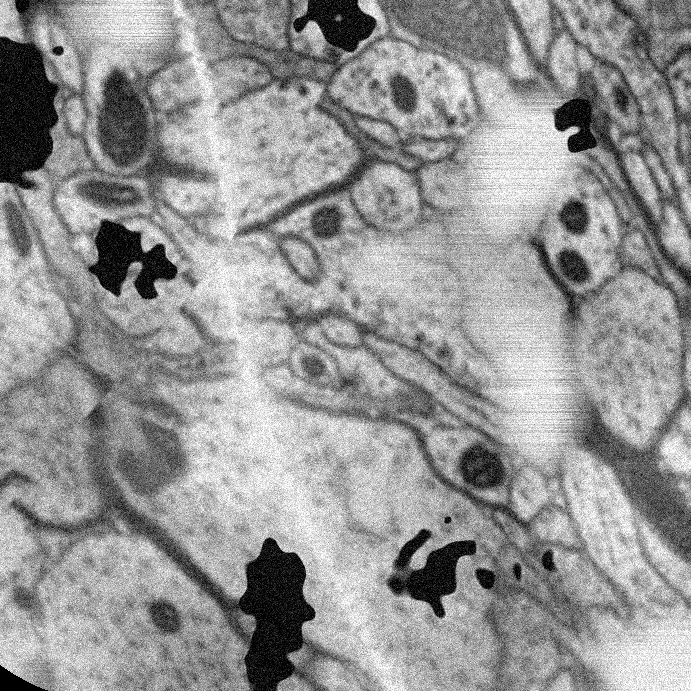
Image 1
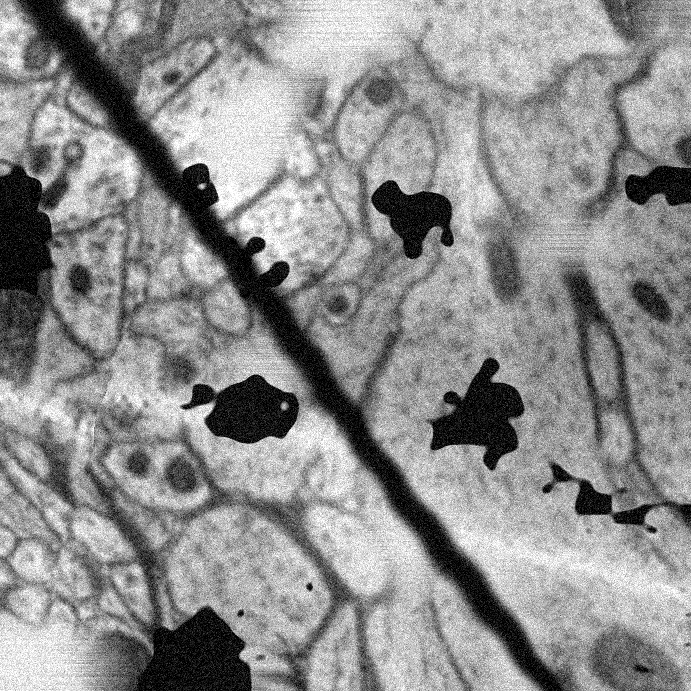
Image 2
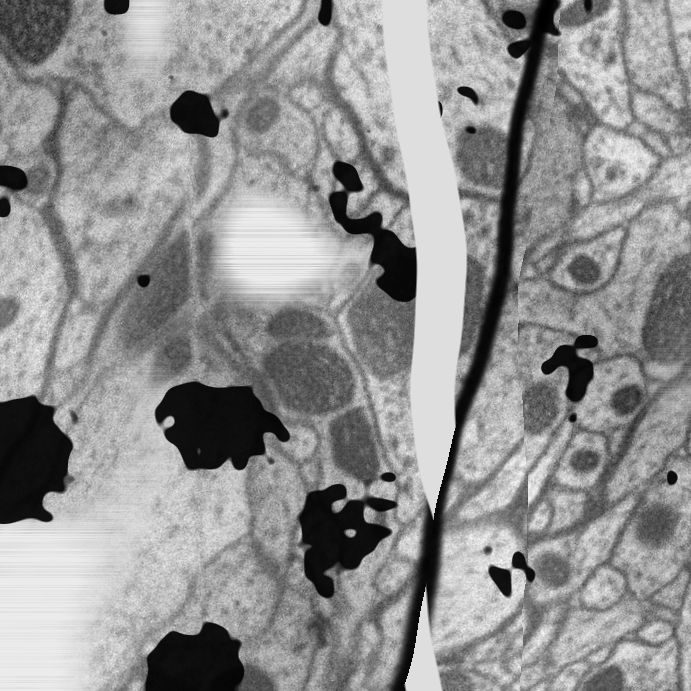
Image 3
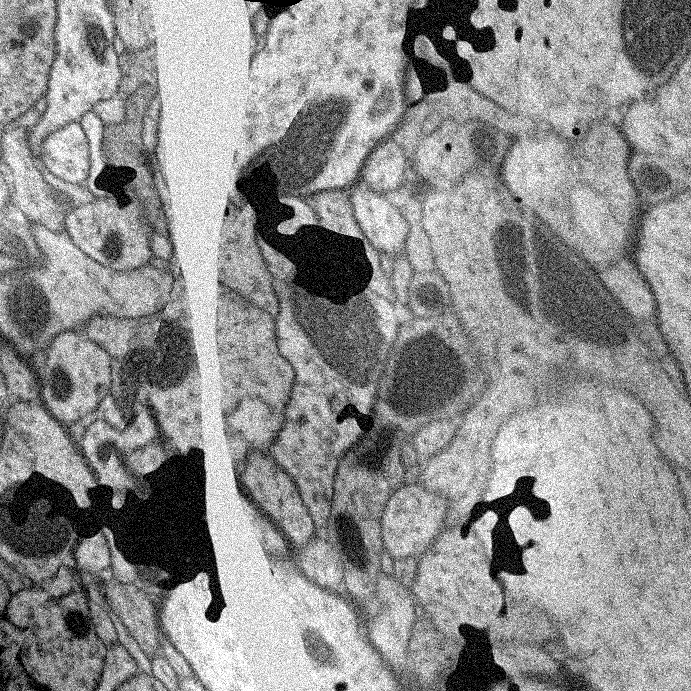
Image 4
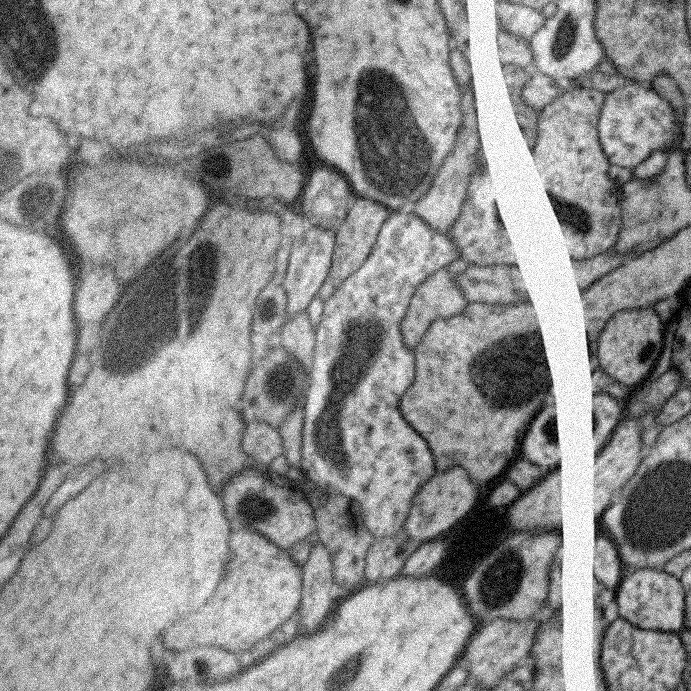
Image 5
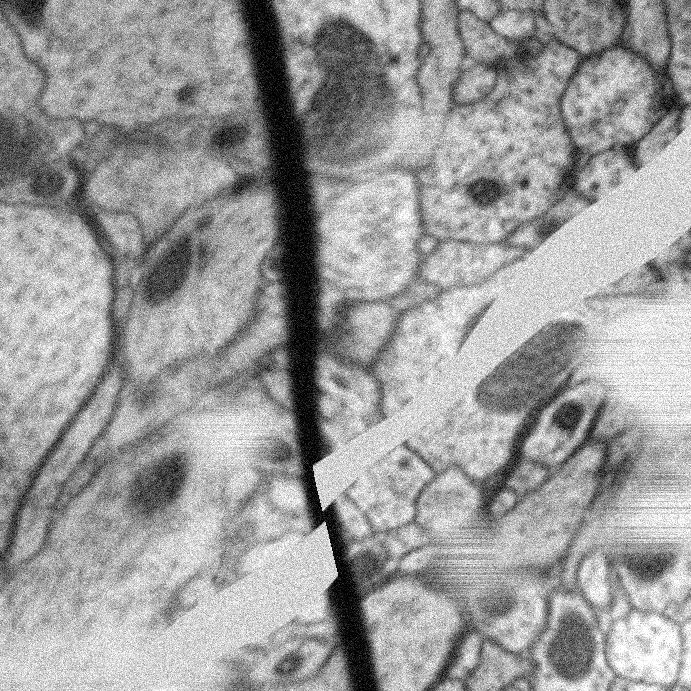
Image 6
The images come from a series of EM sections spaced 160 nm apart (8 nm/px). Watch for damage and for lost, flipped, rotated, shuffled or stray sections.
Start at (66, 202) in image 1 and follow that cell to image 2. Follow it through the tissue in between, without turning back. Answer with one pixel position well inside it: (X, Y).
(318, 100)

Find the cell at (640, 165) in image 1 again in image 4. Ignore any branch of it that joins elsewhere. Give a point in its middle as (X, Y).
(91, 554)

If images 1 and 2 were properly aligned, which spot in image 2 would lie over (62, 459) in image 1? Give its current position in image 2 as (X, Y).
(552, 135)

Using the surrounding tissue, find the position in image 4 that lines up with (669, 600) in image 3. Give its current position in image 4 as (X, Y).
(16, 587)

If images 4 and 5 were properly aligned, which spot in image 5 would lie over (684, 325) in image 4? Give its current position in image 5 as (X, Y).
(42, 357)

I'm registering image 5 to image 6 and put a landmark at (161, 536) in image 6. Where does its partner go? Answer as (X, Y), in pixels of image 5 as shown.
(145, 569)

